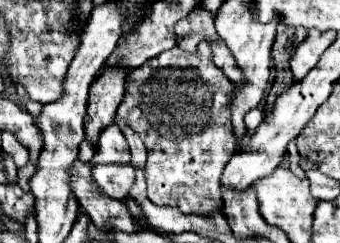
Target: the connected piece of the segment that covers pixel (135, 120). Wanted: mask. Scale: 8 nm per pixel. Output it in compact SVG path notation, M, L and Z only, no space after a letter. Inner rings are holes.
M202 41L194 55L184 53L180 47L164 51L164 57L158 55L130 71L126 77L126 93L118 107L118 117L124 117L148 149L144 175L150 201L156 205L178 207L184 213L212 213L220 209L220 173L232 153L236 153L236 139L230 123L230 91L234 91L234 85L224 77L224 73L220 73L220 69L216 69L210 57L212 51L208 41Z

